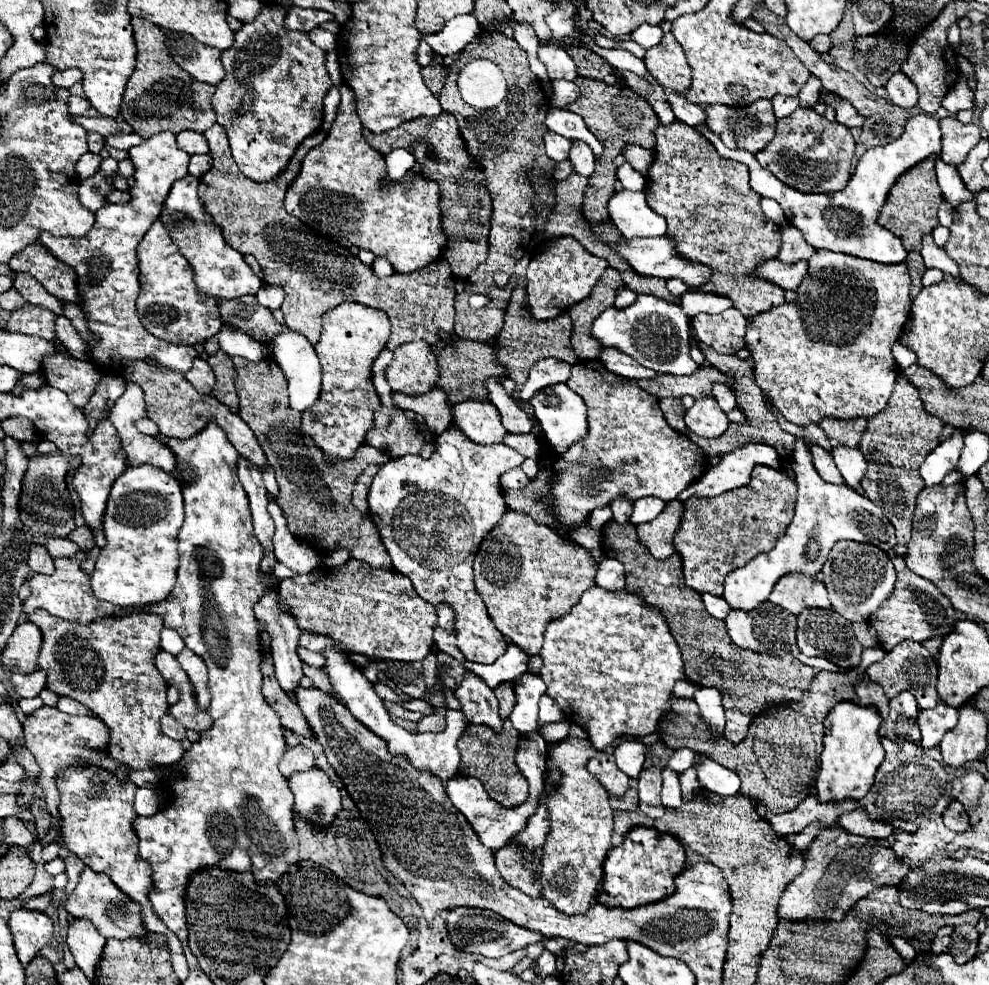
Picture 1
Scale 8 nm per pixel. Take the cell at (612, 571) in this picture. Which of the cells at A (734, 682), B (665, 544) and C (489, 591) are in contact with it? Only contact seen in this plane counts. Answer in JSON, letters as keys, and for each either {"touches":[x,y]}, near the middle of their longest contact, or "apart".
{"A":{"touches":[623,568]},"B":"apart","C":{"touches":[595,576]}}

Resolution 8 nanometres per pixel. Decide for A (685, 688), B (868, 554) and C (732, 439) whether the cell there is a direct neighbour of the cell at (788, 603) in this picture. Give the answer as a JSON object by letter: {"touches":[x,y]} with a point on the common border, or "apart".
{"A":"apart","B":{"touches":[827,594]},"C":"apart"}

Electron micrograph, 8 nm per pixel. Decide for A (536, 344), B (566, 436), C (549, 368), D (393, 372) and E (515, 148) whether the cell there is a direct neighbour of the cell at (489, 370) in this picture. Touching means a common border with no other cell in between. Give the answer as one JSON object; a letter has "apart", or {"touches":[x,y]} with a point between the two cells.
{"A":{"touches":[499,359]},"B":"apart","C":"apart","D":{"touches":[437,366]},"E":{"touches":[474,340]}}

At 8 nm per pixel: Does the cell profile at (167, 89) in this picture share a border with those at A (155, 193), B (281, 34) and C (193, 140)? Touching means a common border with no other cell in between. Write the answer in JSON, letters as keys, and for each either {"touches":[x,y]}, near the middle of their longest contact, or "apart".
{"A":{"touches":[160,132]},"B":{"touches":[212,106]},"C":{"touches":[190,130]}}

